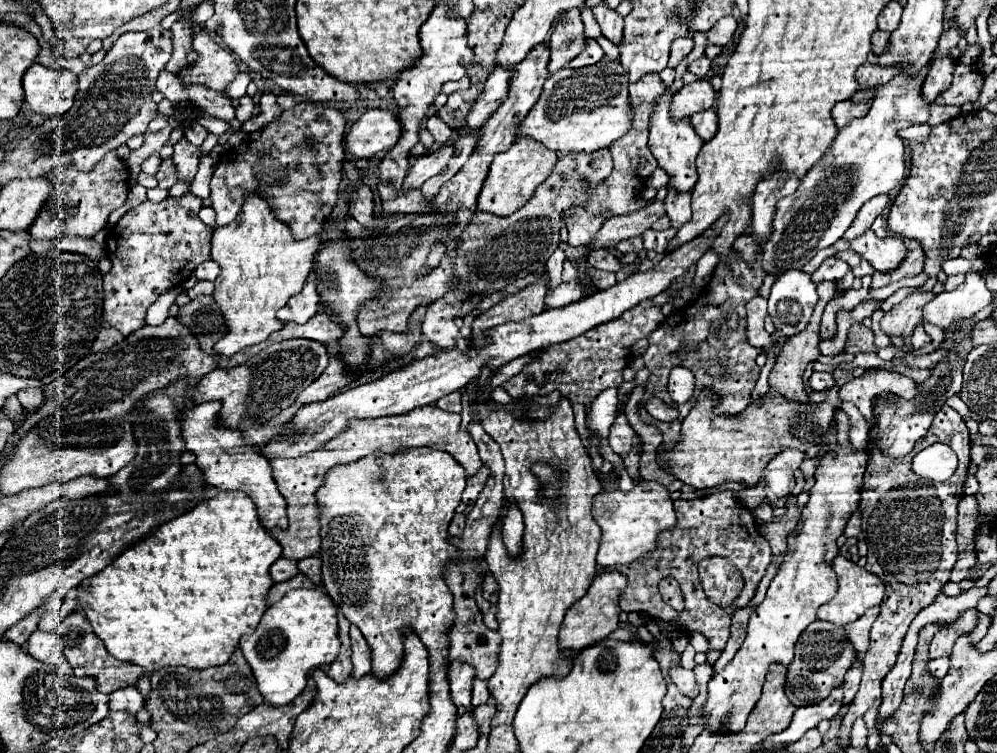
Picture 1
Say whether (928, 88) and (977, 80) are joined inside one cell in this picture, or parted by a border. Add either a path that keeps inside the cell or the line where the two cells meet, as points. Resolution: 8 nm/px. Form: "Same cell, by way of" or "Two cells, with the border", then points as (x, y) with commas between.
Two cells, with the border (934, 102), (934, 100), (944, 90), (947, 90), (951, 86), (955, 65), (957, 61)

